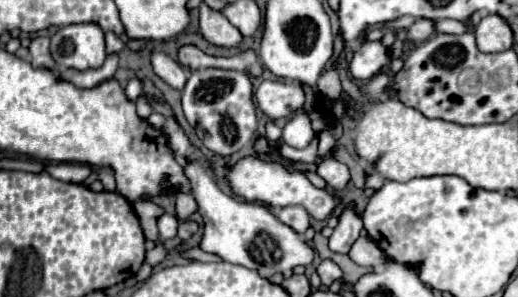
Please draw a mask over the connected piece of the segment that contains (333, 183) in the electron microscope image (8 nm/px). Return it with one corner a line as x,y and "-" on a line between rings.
327,157
323,163
319,163
317,175
321,175
327,181
327,185
333,189
345,189
345,185
351,179
347,165
343,165
331,157

